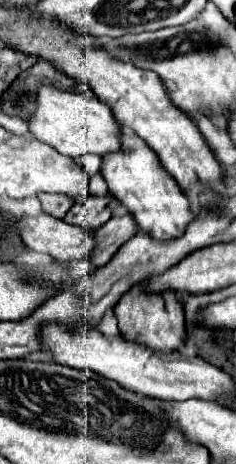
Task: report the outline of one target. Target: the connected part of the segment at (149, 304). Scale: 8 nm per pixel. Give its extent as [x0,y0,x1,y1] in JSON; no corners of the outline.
[114,287,186,353]

